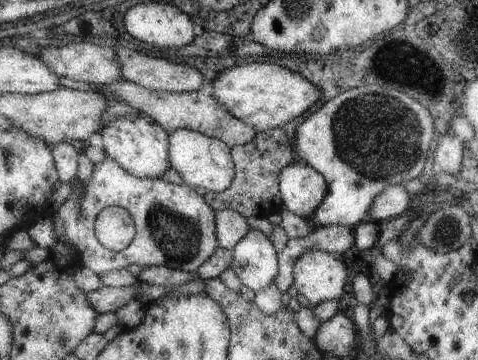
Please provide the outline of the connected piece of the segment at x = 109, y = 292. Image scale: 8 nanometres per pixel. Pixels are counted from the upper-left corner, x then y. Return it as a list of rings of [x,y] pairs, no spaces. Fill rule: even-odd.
[[[138,282],[136,286],[132,285],[128,288],[105,287],[86,292],[86,302],[90,304],[92,310],[96,310],[96,314],[104,314],[105,312],[113,312],[120,306],[124,306],[128,300],[134,299],[134,294],[138,290]]]

